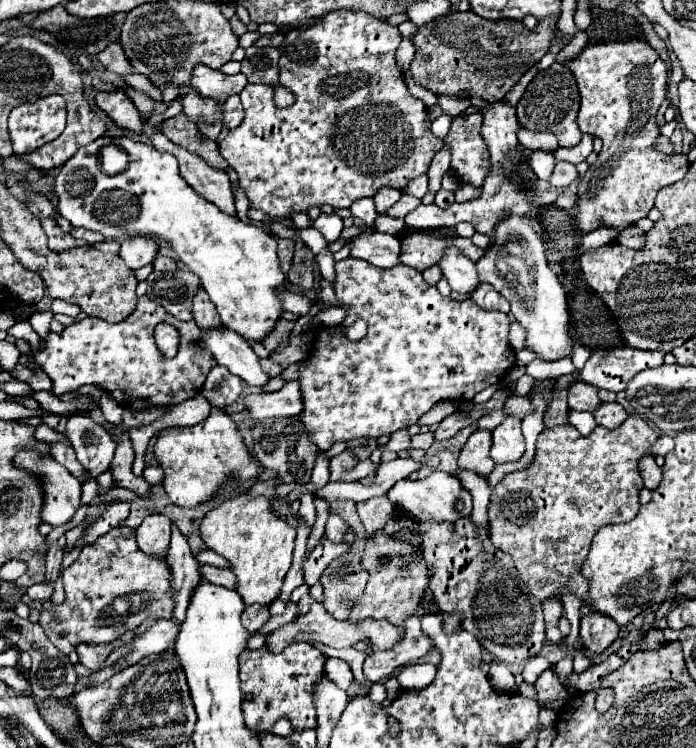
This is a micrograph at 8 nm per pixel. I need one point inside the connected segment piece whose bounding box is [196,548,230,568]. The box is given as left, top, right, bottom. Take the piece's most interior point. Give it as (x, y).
(205, 556)

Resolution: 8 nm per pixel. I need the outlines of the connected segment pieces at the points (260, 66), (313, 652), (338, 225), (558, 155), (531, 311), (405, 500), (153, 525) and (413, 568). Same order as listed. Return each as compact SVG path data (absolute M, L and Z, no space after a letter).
M252 46L246 50L246 58L242 60L242 74L248 78L250 84L276 84L278 82L278 48L258 48Z
M296 642L280 654L272 654L270 650L266 650L266 646L260 650L244 650L240 654L240 688L242 688L242 712L244 712L248 728L252 728L256 732L270 732L274 722L280 718L288 718L292 722L294 730L314 728L316 726L316 708L312 702L312 690L324 670L324 662L326 662L324 654L306 642Z
M320 214L316 220L312 220L312 226L326 238L326 242L336 242L342 236L342 218L338 214Z
M584 134L584 138L580 140L578 146L574 148L558 148L554 152L554 158L556 160L566 160L570 164L578 164L582 160L586 160L586 156L592 152L592 136L590 134Z
M508 218L496 230L496 246L476 262L482 282L488 282L510 304L518 324L526 330L524 348L532 350L540 360L554 362L572 356L574 340L570 338L570 316L566 290L548 264L546 246L536 236L528 218Z
M432 472L422 480L400 480L388 490L388 500L396 510L406 510L418 520L436 520L436 522L456 522L458 518L470 516L472 512L472 496L464 490L456 476L446 472Z
M150 514L142 526L136 528L136 542L140 550L154 558L166 558L170 546L170 518L164 514Z
M376 530L366 540L366 550L364 550L360 562L362 562L362 568L370 574L370 578L368 578L368 584L366 584L362 596L358 600L354 600L348 620L354 624L358 624L366 618L388 620L394 626L404 630L406 618L414 616L416 610L422 606L422 600L428 594L428 578L432 576L432 570L422 556L422 548L412 546L408 542L392 540L382 530Z

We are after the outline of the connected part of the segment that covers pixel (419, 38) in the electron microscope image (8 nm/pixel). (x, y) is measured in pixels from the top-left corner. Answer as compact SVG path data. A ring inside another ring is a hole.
M472 10L444 14L414 34L416 56L412 74L416 82L438 96L470 98L472 94L484 100L502 100L520 76L532 68L548 50L558 32L558 16L538 20L534 30L528 30L518 20L484 20Z

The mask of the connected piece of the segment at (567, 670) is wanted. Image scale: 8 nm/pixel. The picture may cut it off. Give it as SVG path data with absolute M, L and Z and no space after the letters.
M568 654L566 658L562 658L556 666L554 666L554 672L556 672L556 676L560 678L560 682L566 686L566 682L568 682L568 676L574 672L572 670L572 656Z

